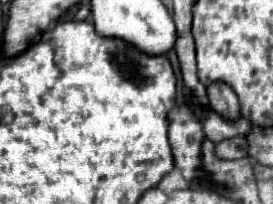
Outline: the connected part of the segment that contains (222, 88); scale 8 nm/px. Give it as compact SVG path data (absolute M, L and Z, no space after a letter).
M215 81L207 87L207 97L209 97L209 105L213 111L217 111L221 117L225 119L237 119L239 113L239 101L235 91L223 83L223 81Z

